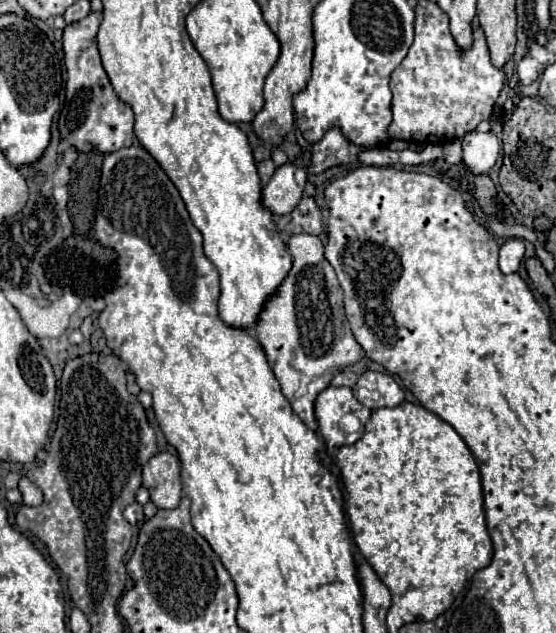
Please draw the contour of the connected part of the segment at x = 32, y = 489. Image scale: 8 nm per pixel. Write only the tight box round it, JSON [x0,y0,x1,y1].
[18,477,42,505]

